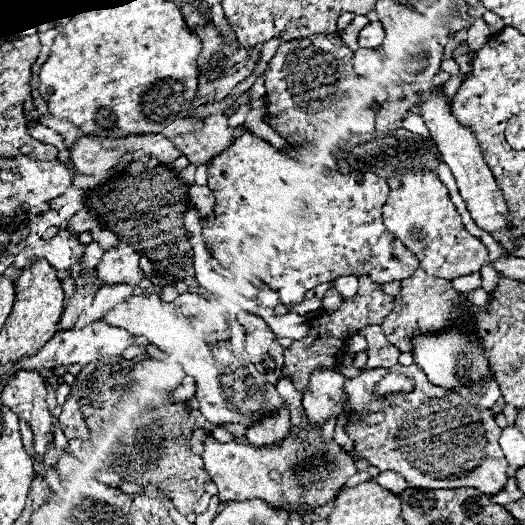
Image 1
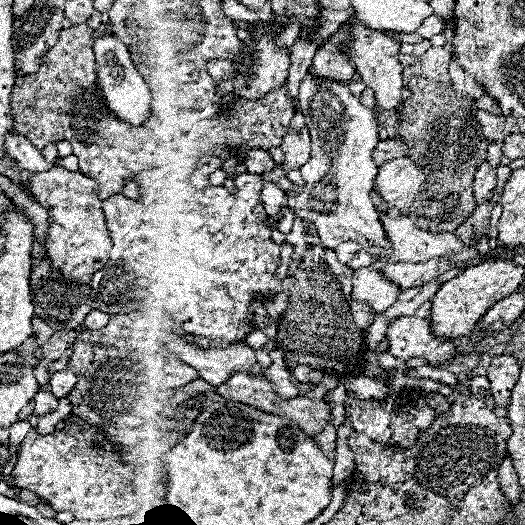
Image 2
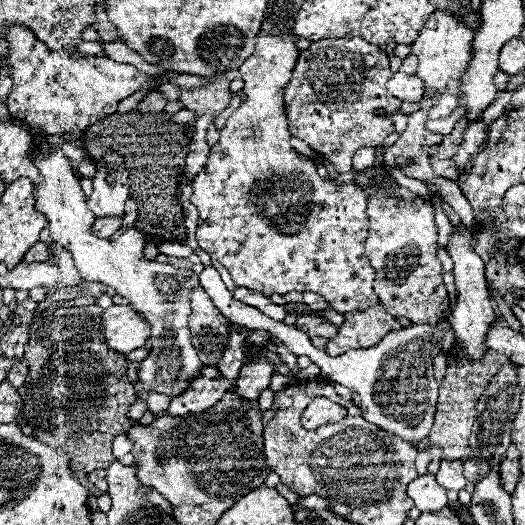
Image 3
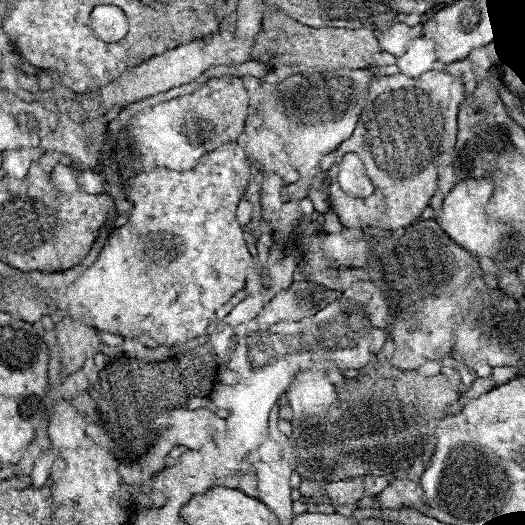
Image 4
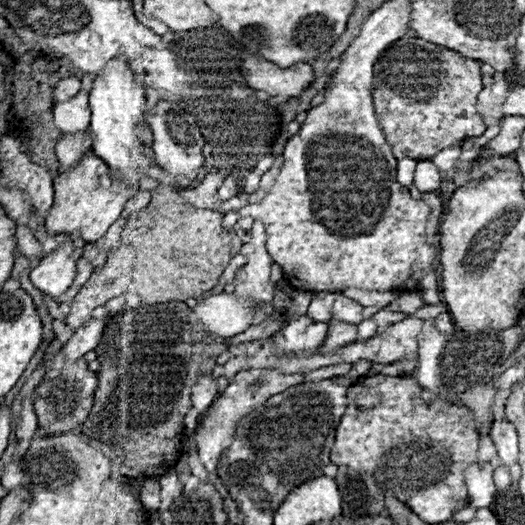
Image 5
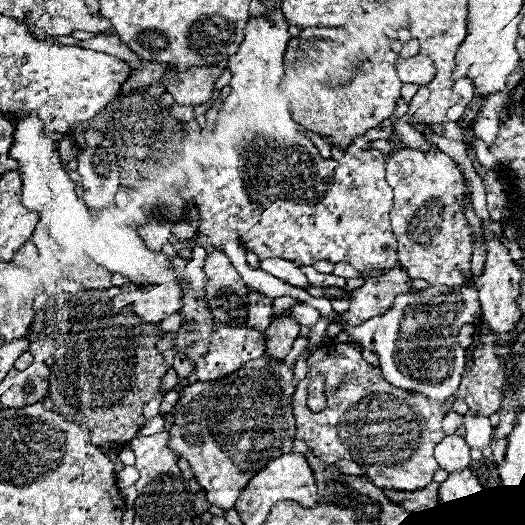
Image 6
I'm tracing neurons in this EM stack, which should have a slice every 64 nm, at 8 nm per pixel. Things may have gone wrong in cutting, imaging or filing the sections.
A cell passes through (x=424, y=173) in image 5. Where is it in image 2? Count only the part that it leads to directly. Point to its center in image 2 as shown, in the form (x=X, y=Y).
(x=96, y=318)

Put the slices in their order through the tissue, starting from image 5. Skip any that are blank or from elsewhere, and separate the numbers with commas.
5, 6, 3, 4, 1, 2

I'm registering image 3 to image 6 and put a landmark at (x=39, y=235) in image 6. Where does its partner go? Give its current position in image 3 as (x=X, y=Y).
(x=48, y=238)

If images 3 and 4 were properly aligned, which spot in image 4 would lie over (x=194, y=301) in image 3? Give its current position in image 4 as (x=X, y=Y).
(x=269, y=323)

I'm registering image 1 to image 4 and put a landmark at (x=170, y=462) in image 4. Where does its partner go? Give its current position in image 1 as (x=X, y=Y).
(x=84, y=242)

